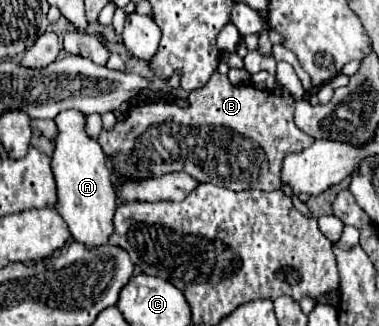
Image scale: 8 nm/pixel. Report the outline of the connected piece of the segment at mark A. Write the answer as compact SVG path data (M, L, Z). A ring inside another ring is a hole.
M61 111L55 117L57 137L55 149L51 155L51 167L57 181L57 211L69 225L69 231L75 241L85 243L87 247L97 247L107 243L113 233L113 213L117 207L117 195L113 185L111 169L107 167L105 153L99 141L91 139L85 131L85 115L71 111Z

